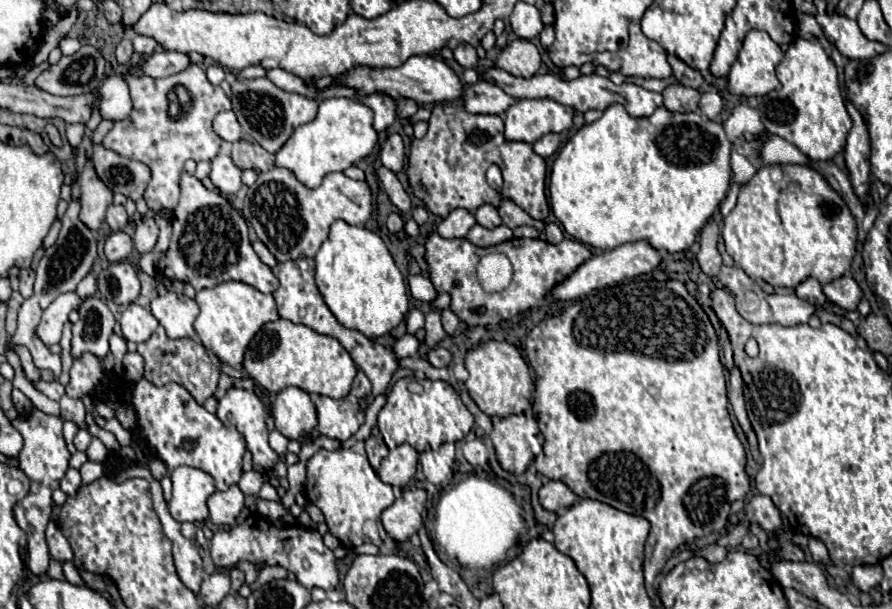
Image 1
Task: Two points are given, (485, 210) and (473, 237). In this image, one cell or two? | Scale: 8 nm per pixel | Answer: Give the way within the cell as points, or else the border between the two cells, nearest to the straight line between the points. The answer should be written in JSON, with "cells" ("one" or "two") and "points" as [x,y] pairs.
{"cells":"two","points":[[477,224],[482,225],[482,227],[487,227],[488,229],[500,227],[500,225],[503,224]]}

